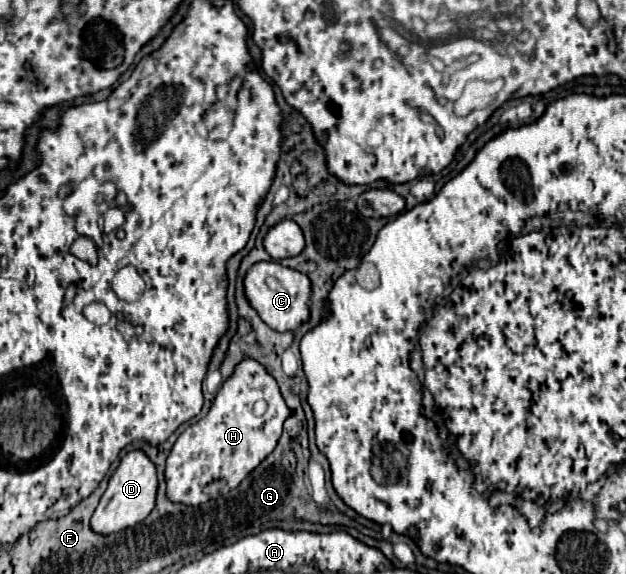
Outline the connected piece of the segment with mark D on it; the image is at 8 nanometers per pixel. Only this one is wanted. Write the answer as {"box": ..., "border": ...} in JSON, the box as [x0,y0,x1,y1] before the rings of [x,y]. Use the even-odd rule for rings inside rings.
{"box":[91,450,157,534],"border":[[[131,450],[127,452],[117,470],[113,472],[113,476],[109,478],[109,486],[101,496],[101,502],[91,518],[93,530],[101,532],[101,534],[109,534],[109,532],[119,532],[125,530],[141,520],[145,520],[149,516],[149,512],[155,508],[155,496],[157,496],[157,470],[155,464],[149,460],[149,456],[143,450]]]}

